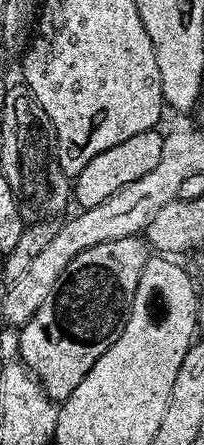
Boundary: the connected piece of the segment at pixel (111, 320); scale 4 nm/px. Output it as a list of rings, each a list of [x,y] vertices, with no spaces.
[[[139,235],[125,239],[109,239],[105,243],[97,243],[81,251],[81,255],[73,258],[69,267],[61,271],[57,283],[53,283],[53,291],[45,295],[41,307],[37,307],[37,311],[33,311],[31,318],[18,330],[18,360],[31,370],[31,374],[38,379],[52,401],[56,403],[66,401],[68,395],[77,387],[77,383],[81,383],[81,379],[89,375],[93,363],[97,363],[97,359],[105,355],[105,351],[119,336],[148,256],[149,246]]]

